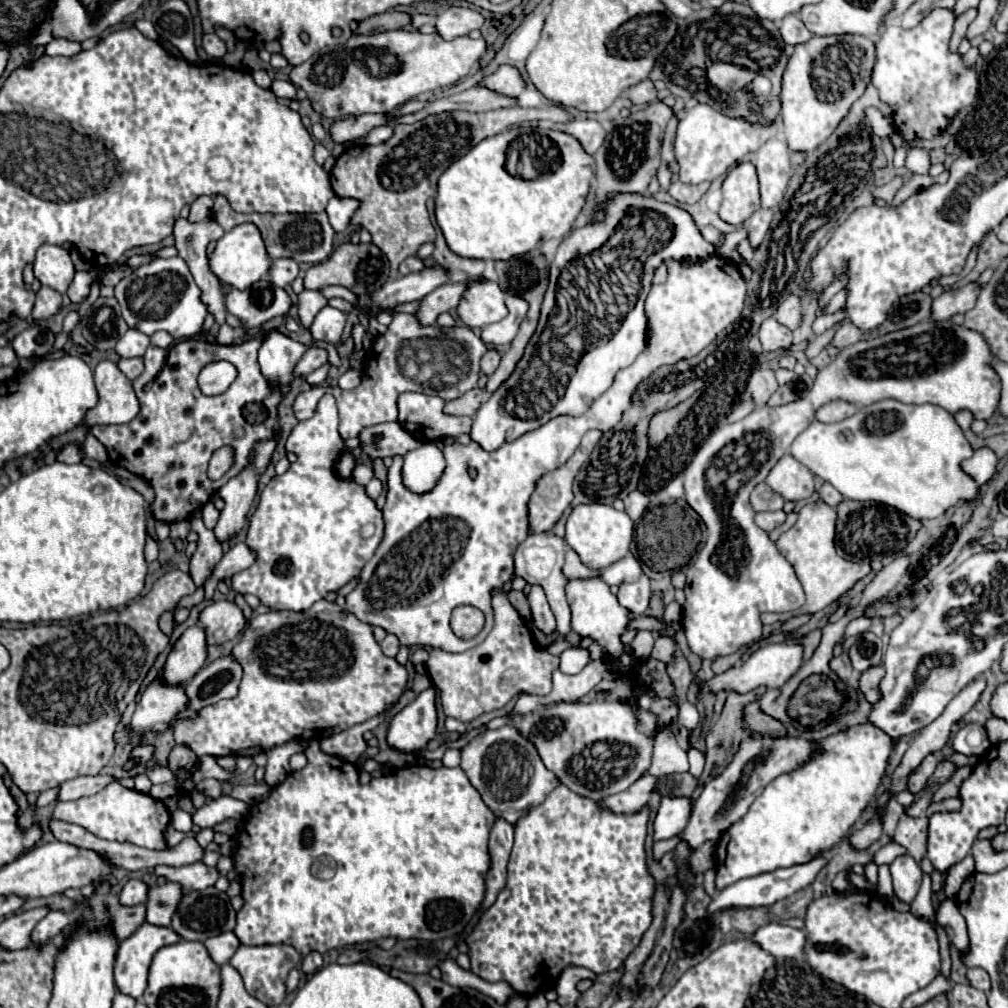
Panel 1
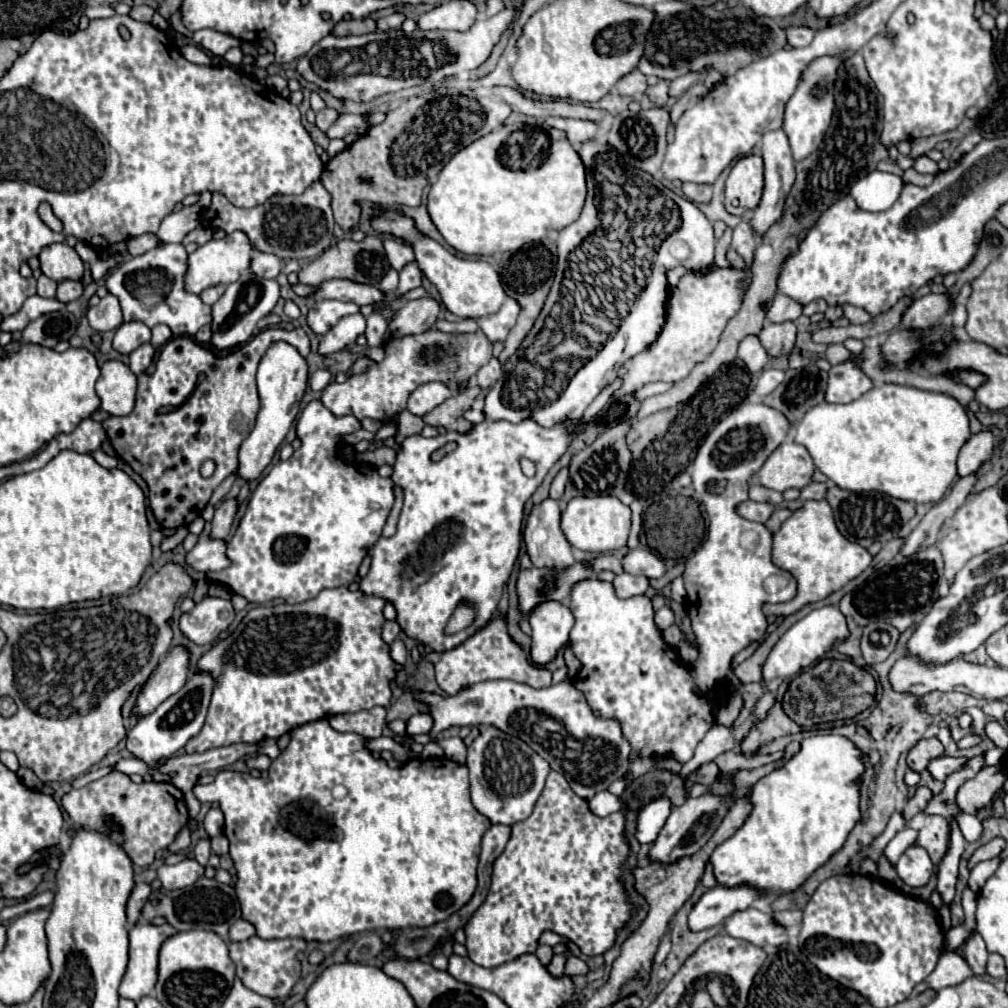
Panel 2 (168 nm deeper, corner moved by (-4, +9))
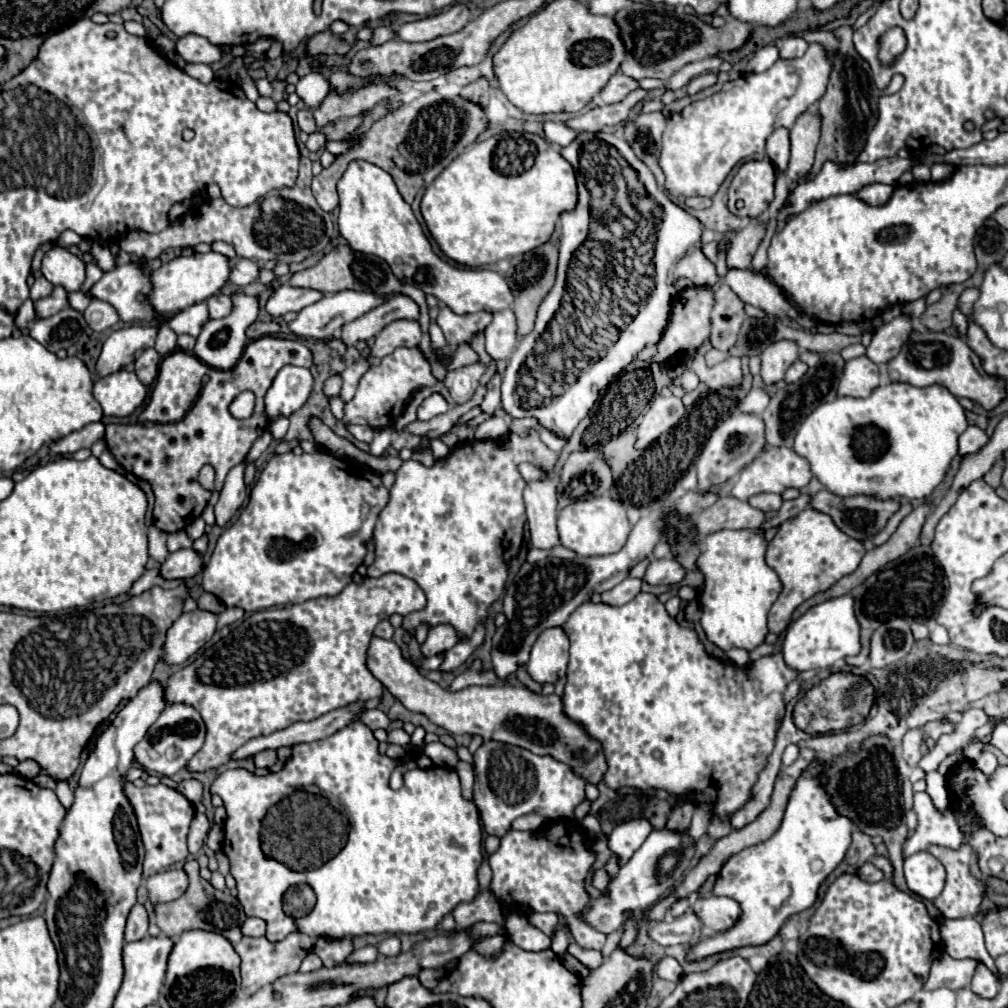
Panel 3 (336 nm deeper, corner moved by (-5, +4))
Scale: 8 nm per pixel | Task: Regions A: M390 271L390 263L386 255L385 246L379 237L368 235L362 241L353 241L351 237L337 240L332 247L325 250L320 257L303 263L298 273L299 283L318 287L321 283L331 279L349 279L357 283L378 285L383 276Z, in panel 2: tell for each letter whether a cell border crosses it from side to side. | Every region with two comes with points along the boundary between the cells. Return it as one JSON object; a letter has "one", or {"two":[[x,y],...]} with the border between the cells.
{"A":"one"}

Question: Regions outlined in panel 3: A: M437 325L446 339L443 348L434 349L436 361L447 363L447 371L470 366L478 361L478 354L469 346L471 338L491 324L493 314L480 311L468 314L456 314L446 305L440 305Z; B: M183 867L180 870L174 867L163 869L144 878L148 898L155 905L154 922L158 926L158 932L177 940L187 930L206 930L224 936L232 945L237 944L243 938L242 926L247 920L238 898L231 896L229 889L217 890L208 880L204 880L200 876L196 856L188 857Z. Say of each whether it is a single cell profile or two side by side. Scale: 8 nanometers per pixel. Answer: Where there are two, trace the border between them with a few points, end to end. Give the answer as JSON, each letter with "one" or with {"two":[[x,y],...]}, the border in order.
{"A":{"two":[[468,344],[462,343],[448,363]]},"B":{"two":[[183,869],[187,875],[188,882],[185,890],[176,899],[155,905]]}}

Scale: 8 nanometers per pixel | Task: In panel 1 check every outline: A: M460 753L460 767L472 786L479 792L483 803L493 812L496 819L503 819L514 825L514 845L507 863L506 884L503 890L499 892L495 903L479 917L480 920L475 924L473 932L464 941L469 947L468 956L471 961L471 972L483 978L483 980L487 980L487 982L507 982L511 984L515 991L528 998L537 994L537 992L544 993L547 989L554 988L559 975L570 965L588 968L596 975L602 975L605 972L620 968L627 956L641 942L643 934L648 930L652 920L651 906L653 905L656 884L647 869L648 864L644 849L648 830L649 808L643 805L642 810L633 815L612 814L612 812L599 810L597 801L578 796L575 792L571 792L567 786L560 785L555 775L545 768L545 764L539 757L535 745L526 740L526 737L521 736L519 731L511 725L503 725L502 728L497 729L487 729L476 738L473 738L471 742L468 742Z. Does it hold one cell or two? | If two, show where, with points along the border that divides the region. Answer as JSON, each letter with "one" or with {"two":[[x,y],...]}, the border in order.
{"A":{"two":[[560,785],[557,785],[540,803],[514,825]]}}

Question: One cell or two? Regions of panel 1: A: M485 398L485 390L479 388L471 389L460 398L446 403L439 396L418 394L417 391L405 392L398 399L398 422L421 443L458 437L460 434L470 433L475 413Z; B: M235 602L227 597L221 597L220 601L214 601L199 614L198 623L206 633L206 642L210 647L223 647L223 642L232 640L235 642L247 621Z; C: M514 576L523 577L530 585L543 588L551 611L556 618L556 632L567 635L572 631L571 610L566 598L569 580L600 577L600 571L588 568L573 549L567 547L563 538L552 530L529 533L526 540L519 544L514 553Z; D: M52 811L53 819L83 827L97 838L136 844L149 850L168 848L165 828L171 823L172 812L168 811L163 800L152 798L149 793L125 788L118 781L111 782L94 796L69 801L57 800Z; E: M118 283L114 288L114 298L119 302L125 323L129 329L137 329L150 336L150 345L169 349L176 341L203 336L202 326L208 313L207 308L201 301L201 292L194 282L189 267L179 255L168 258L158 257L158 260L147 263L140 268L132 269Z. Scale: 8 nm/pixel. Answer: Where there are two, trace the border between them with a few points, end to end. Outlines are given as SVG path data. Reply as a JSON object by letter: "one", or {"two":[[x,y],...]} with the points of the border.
{"A":{"two":[[445,403],[442,408],[444,412],[454,415],[468,415],[472,419]]},"B":"one","C":{"two":[[567,547],[561,569],[568,580]]},"D":"one","E":{"two":[[150,336],[155,331],[162,329],[175,341]]}}

